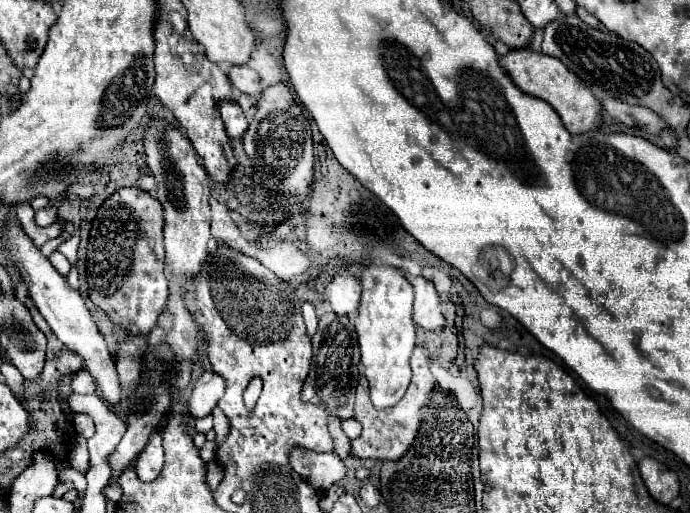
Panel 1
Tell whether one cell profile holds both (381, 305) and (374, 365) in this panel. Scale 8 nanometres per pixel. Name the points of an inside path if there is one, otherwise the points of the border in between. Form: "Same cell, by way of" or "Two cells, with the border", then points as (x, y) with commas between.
Same cell, by way of (374, 333)

